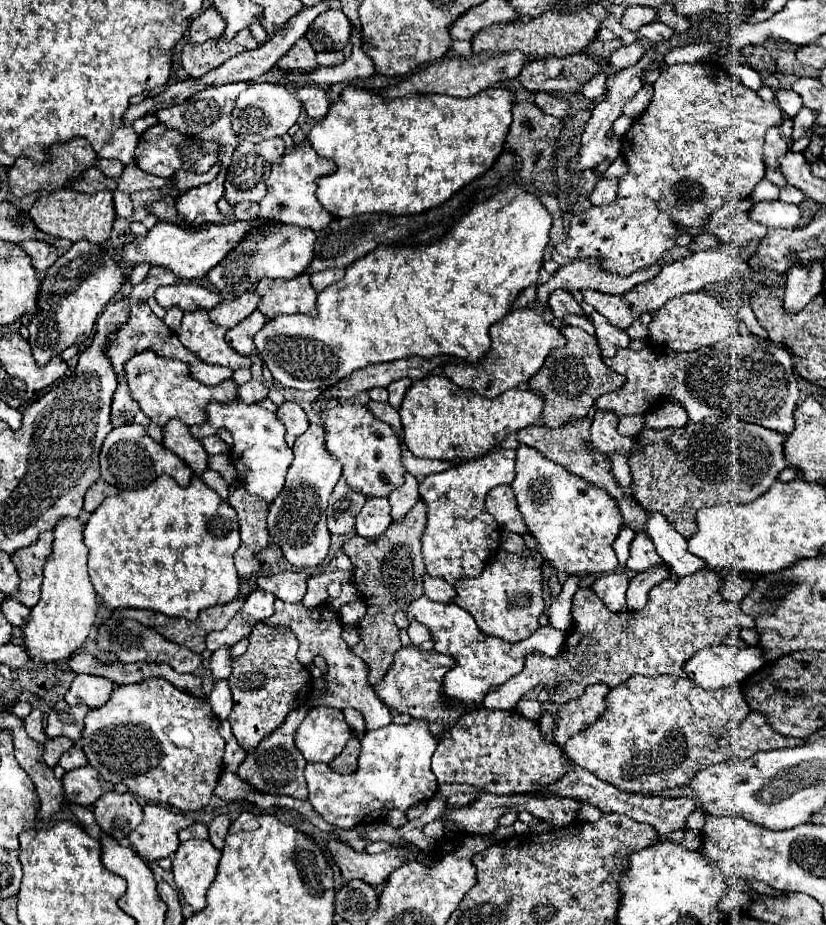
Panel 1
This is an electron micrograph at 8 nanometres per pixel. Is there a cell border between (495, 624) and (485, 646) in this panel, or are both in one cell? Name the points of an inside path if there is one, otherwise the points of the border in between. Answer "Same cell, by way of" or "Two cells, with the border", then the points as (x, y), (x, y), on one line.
Two cells, with the border (470, 613), (476, 620), (480, 631), (483, 631), (486, 635), (505, 639), (510, 643), (517, 643), (518, 641)

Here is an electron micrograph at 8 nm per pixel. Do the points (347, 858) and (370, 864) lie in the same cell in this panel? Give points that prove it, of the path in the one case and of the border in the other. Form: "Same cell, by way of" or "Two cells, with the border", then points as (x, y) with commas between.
Same cell, by way of (359, 861)

